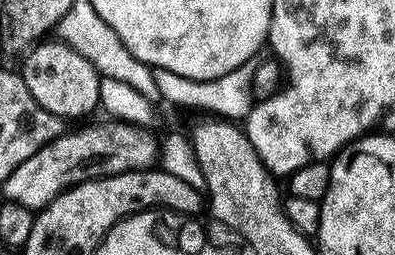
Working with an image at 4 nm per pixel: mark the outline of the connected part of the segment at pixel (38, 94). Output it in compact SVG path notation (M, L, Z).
M44 39L28 50L23 58L24 66L18 69L24 78L26 87L30 87L30 95L46 111L54 115L71 119L84 117L87 113L97 111L100 105L99 87L101 73L92 65L90 59L84 58L74 47L61 39Z

